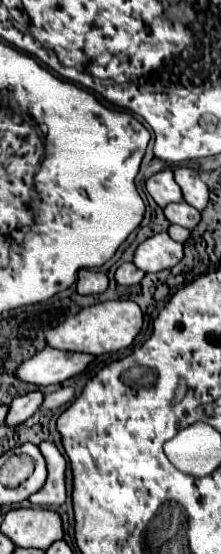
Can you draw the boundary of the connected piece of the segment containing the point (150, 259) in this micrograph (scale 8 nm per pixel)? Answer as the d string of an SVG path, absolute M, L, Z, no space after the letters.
M157 233L135 249L133 263L145 273L157 273L177 265L183 257L183 245L173 241L167 233Z

